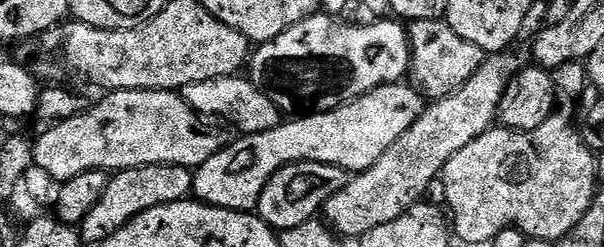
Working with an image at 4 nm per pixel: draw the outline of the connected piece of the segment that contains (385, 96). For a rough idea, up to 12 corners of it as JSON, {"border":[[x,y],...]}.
{"border":[[398,81],[229,141],[195,167],[207,206],[252,212],[286,165],[382,160],[422,116]]}

